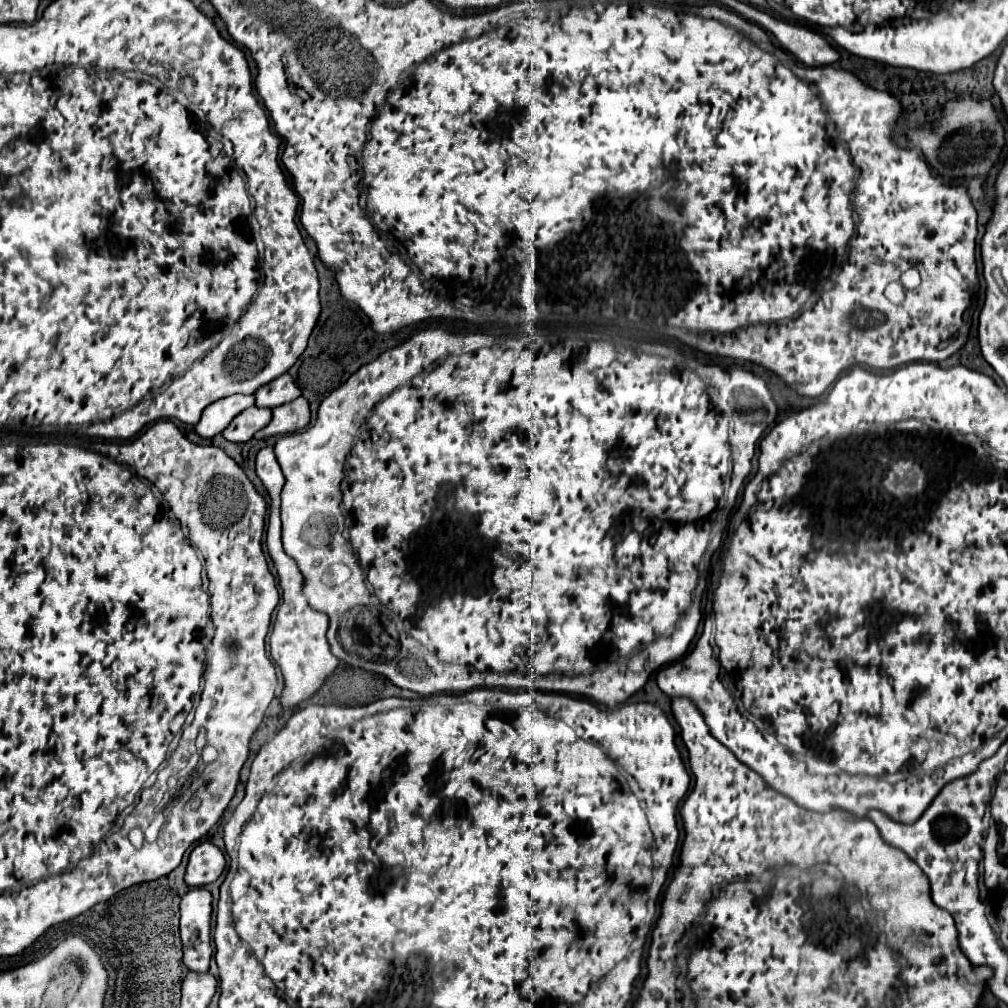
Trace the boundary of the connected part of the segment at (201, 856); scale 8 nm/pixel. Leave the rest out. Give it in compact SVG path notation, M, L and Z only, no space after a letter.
M204 841L192 849L184 881L188 887L202 887L214 883L222 875L224 867L224 853L216 845Z

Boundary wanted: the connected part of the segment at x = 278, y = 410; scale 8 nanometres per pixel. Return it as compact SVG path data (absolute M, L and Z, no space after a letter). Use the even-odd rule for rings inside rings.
M304 397L294 399L282 407L274 407L272 413L274 413L272 421L254 435L256 439L296 433L296 431L302 431L304 427L308 427L308 423L310 423L310 405Z

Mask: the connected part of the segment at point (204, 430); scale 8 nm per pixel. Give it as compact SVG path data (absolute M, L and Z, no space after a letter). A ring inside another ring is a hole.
M232 395L232 397L226 397L226 399L214 401L202 413L200 423L196 425L196 433L200 437L206 437L206 439L214 437L214 435L222 433L240 411L244 411L252 405L254 405L252 395Z

